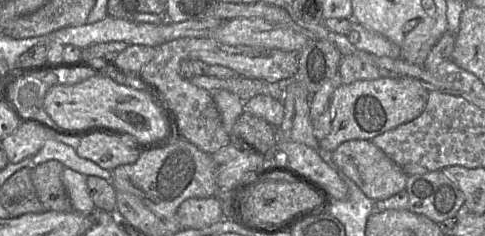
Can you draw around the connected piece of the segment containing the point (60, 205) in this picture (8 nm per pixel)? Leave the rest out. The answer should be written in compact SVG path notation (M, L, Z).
M49 160L32 169L31 179L37 196L45 211L74 211L68 192L62 181L64 165L56 160Z

